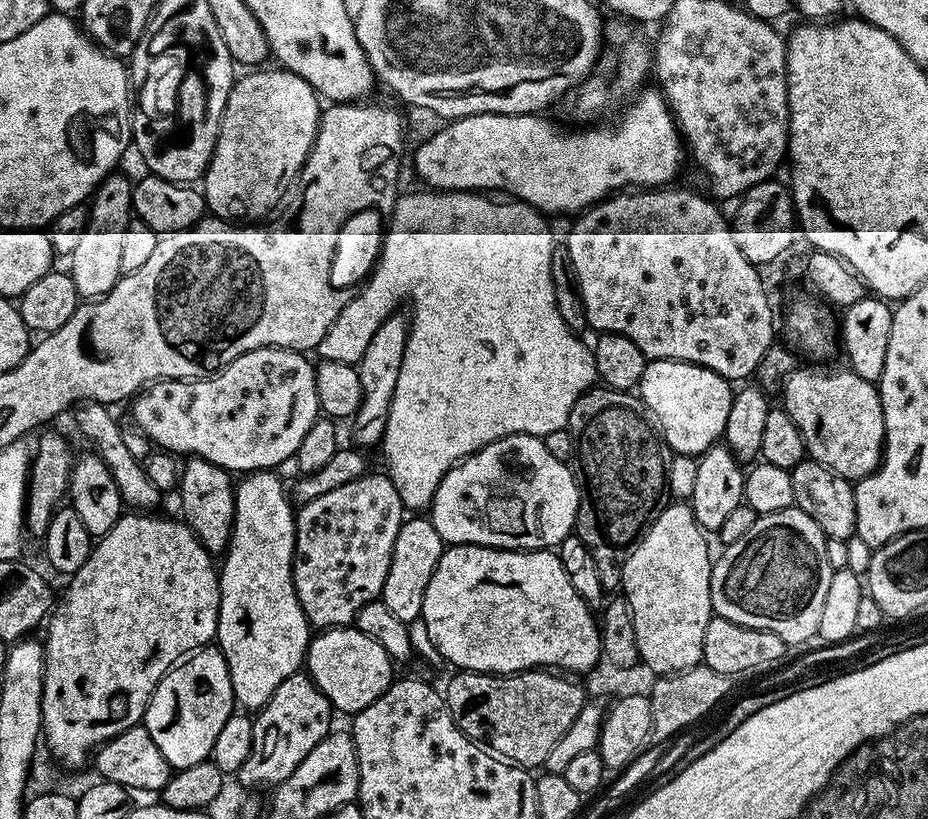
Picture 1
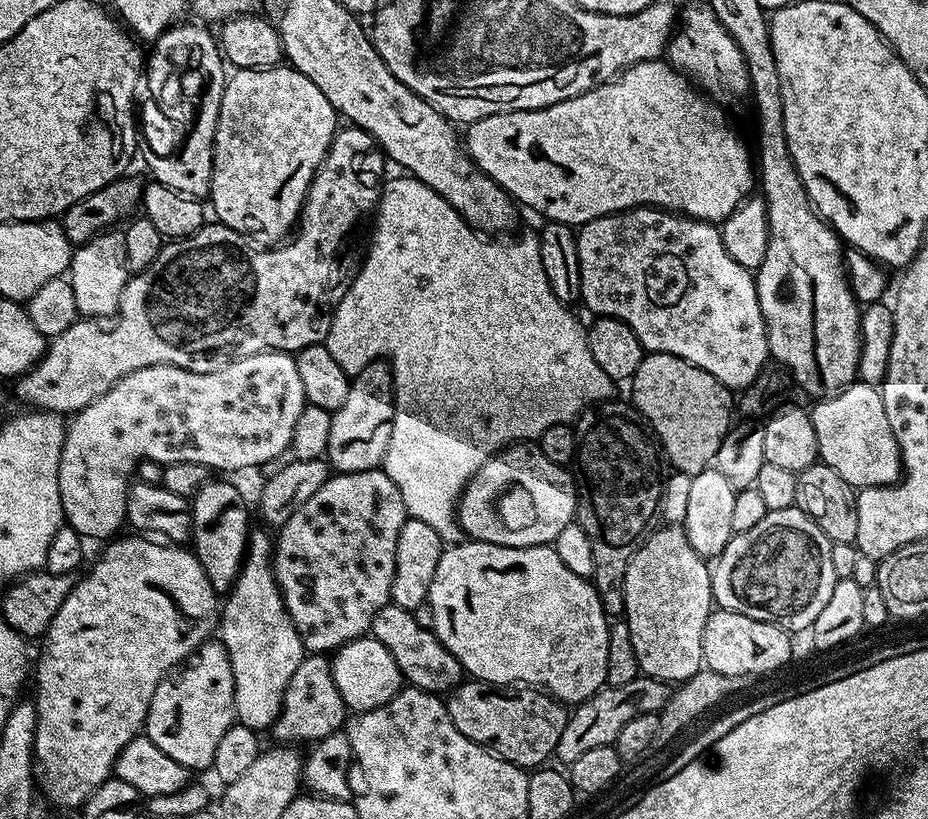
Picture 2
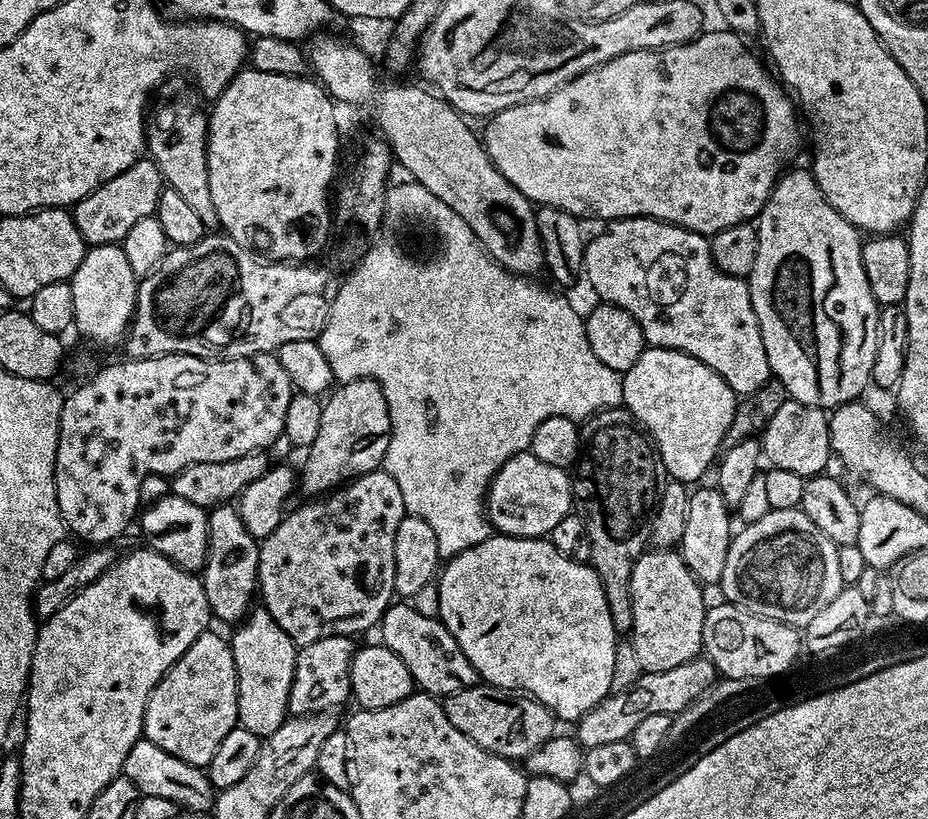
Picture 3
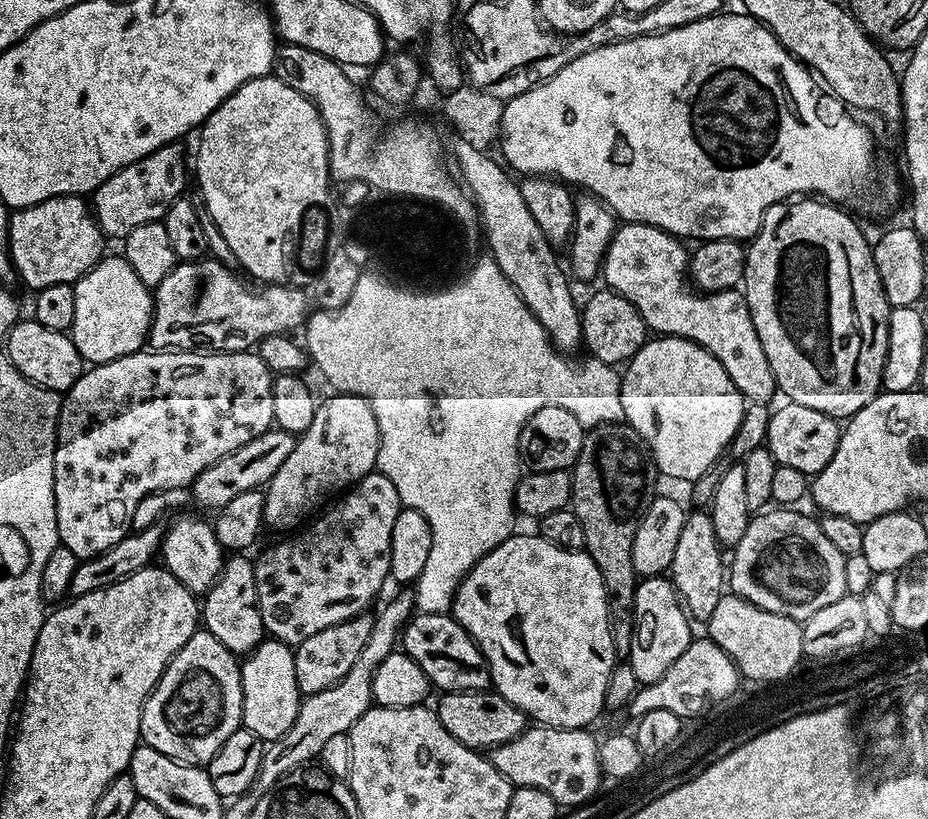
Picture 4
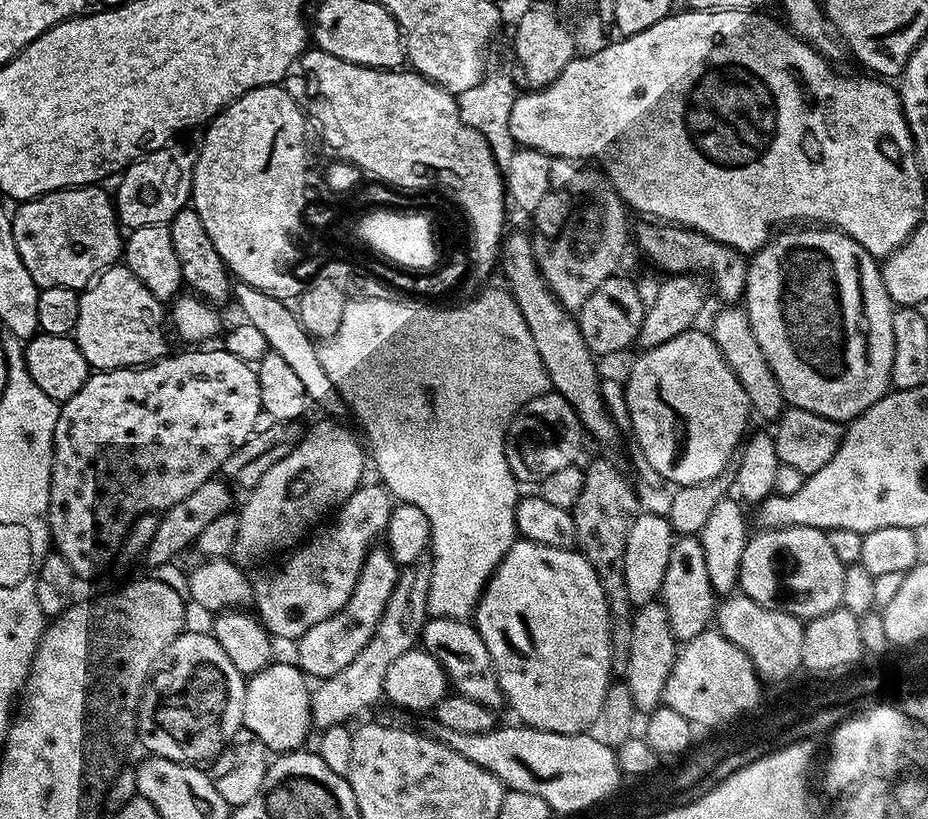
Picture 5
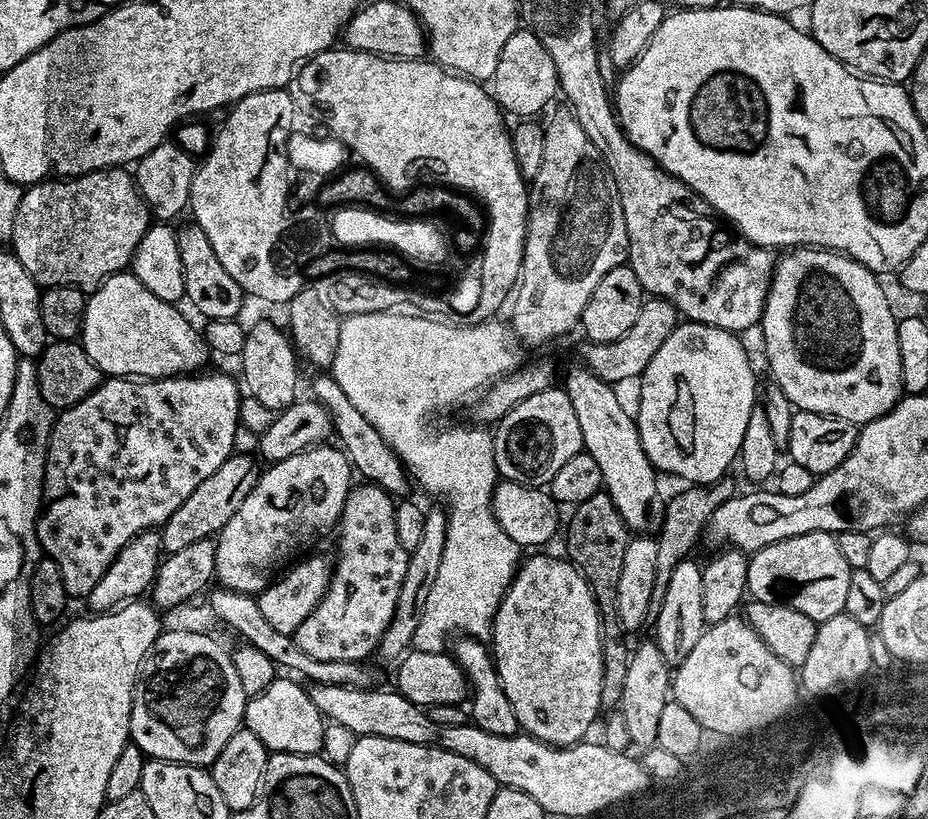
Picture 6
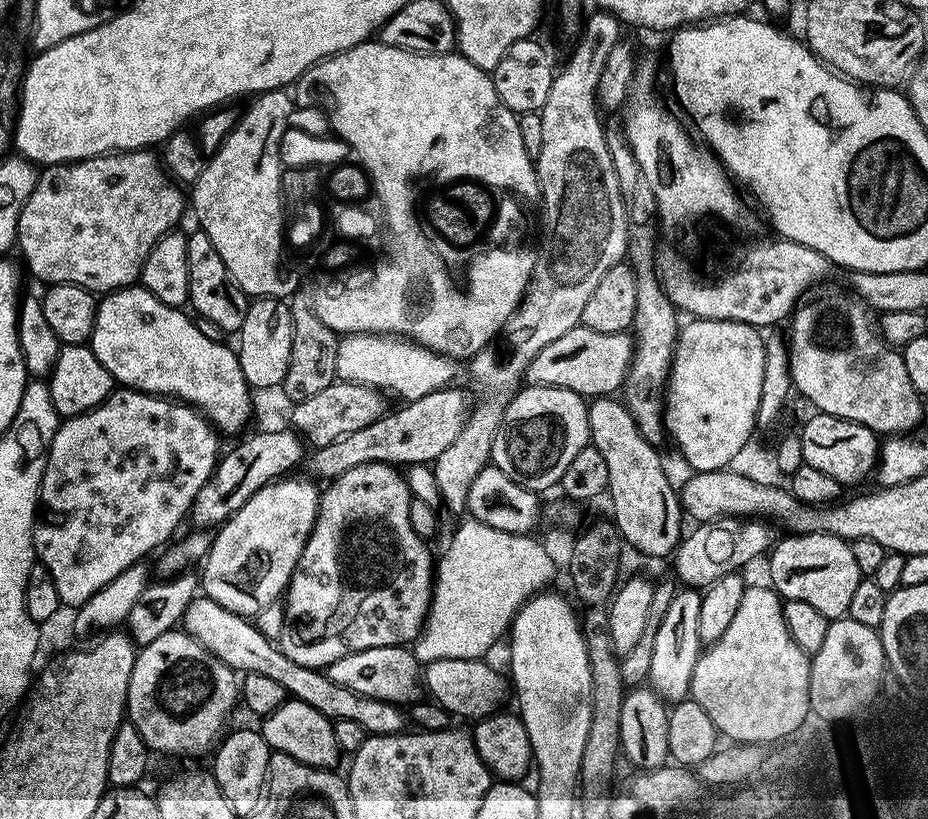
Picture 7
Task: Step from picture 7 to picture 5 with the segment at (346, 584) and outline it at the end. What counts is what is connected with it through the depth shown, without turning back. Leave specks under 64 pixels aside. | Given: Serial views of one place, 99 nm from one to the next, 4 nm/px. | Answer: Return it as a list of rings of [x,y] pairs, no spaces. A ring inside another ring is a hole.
[[[373,547],[364,559],[354,594],[350,594],[346,606],[342,606],[338,614],[318,622],[318,626],[310,626],[310,630],[299,633],[294,660],[305,676],[322,681],[338,674],[338,670],[350,666],[350,662],[354,662],[355,656],[362,651],[362,646],[370,642],[401,573],[391,554],[379,547]]]

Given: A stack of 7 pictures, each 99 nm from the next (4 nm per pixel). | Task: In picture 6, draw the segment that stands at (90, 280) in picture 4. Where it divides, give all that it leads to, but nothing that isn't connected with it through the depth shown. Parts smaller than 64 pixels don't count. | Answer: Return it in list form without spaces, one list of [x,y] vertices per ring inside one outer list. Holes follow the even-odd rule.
[[[130,270],[116,272],[112,276],[107,276],[94,291],[87,297],[84,306],[84,324],[80,327],[78,337],[79,343],[84,345],[86,354],[100,368],[101,373],[108,378],[143,378],[146,380],[164,380],[167,376],[183,376],[185,374],[196,374],[201,371],[200,368],[207,362],[210,357],[210,349],[208,343],[204,340],[201,329],[195,328],[186,317],[180,313],[181,309],[170,302],[162,302],[162,298],[158,298],[155,294],[150,294],[150,290],[146,290],[146,286],[142,286],[142,282],[138,282],[138,278],[134,278],[134,274]]]

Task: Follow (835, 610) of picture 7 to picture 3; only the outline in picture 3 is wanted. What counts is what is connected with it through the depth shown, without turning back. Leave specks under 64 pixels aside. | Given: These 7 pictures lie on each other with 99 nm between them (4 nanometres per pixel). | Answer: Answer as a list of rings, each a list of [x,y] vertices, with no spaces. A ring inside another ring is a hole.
[[[791,508],[790,510],[772,510],[766,513],[762,518],[758,518],[758,522],[753,524],[744,524],[743,527],[733,535],[732,545],[728,548],[726,554],[726,566],[722,566],[722,578],[718,585],[719,591],[724,591],[723,599],[729,604],[737,604],[740,608],[745,608],[747,612],[753,612],[759,616],[765,616],[771,620],[777,620],[783,624],[791,624],[793,626],[803,626],[810,622],[810,618],[814,618],[814,614],[818,614],[818,610],[822,610],[830,602],[834,602],[834,598],[838,598],[841,588],[845,587],[842,582],[842,574],[838,570],[838,554],[836,553],[837,545],[830,542],[830,538],[826,538],[826,534],[822,534],[822,530],[818,530],[818,526],[814,526],[814,522],[810,522],[810,518],[806,518],[806,514],[801,512],[799,508]]]

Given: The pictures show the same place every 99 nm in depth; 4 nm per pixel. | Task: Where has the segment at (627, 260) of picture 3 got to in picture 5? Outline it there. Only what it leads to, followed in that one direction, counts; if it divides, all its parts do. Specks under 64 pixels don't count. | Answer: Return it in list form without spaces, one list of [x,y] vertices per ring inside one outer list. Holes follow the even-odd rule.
[[[724,306],[721,309],[710,327],[712,341],[720,347],[720,352],[732,367],[732,373],[738,378],[742,390],[746,390],[751,411],[755,415],[757,412],[764,420],[775,422],[786,407],[784,391],[778,378],[774,378],[774,370],[770,370],[770,362],[766,362],[766,354],[762,354],[762,346],[758,346],[758,338],[754,338],[748,313],[740,306]]]

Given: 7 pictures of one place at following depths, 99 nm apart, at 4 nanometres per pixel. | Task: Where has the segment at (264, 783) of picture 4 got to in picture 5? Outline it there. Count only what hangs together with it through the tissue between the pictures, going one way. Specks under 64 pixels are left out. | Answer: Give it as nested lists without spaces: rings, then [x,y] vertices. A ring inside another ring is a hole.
[[[425,558],[407,565],[401,571],[398,582],[390,594],[390,602],[386,602],[386,610],[382,610],[382,618],[366,646],[350,662],[338,670],[330,678],[319,681],[311,689],[312,722],[317,729],[323,730],[339,724],[347,725],[348,720],[355,718],[359,712],[372,708],[381,703],[386,682],[386,670],[402,654],[420,644],[420,635],[424,632],[424,624],[430,619],[428,611],[428,595],[430,594],[430,574],[432,561]],[[317,687],[317,688],[316,688]]]

